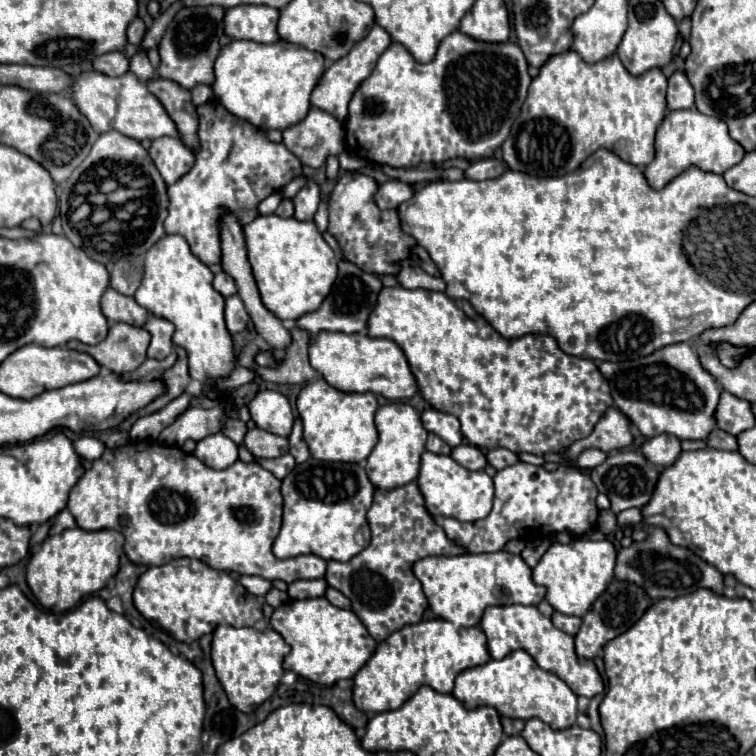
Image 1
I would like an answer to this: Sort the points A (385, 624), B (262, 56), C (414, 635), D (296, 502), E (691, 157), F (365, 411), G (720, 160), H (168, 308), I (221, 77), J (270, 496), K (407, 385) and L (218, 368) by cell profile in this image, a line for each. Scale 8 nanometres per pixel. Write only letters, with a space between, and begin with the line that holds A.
A
B I
C
D
E G
F
H L
J
K

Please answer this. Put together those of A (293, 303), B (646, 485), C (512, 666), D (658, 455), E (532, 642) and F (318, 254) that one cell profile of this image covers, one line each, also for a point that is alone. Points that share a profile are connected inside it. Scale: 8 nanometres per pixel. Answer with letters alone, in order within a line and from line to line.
A F
B
C
D
E

